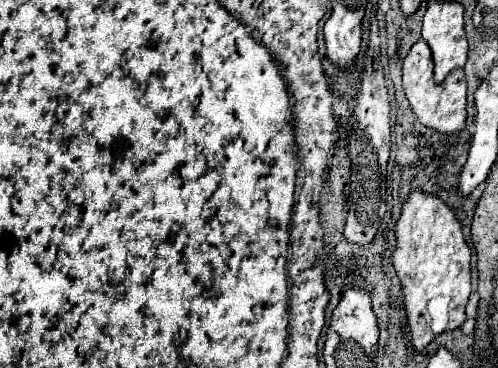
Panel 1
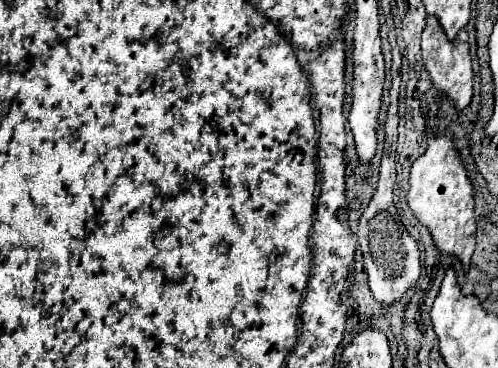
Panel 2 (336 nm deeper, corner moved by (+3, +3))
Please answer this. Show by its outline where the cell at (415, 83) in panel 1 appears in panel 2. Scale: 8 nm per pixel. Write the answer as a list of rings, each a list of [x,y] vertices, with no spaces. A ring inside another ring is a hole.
[[[430,15],[426,21],[426,29],[422,33],[422,57],[424,57],[424,65],[430,73],[430,79],[434,81],[434,87],[440,89],[442,93],[446,93],[450,99],[454,99],[458,111],[468,107],[472,101],[472,95],[474,95],[474,87],[472,87],[474,71],[472,71],[470,45],[468,45],[466,31],[460,31],[458,39],[448,41],[440,21],[434,15]]]

